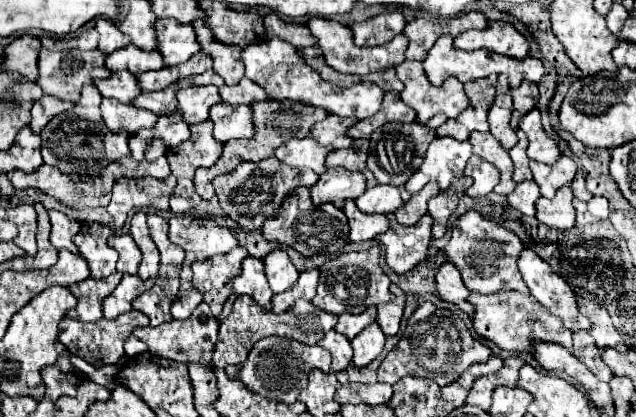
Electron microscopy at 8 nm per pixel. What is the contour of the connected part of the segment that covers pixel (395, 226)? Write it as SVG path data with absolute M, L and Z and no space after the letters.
M393 214L387 218L391 222L389 230L379 236L379 242L385 246L385 262L393 272L405 274L427 258L433 218L425 214L415 226L399 224Z

